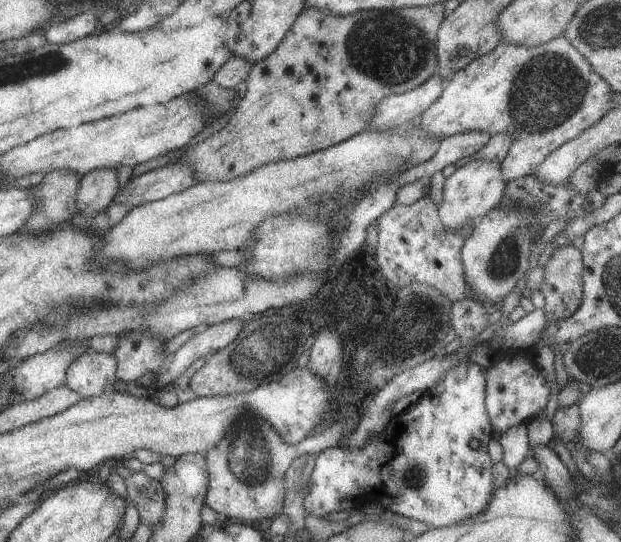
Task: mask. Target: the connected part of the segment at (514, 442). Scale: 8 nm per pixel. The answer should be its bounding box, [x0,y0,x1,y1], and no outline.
[498,423,530,469]

